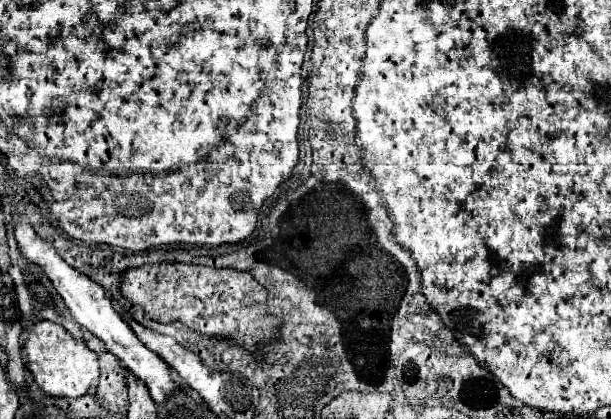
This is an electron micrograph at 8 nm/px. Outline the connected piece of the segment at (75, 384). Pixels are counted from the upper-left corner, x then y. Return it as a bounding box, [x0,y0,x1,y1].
[24,322,98,398]

